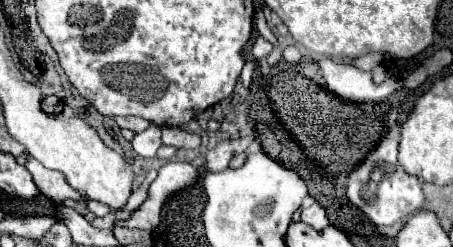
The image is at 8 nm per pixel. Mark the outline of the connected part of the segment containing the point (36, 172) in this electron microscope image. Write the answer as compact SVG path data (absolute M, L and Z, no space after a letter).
M26 162L26 168L32 172L32 178L34 178L36 186L40 188L40 192L44 196L48 196L50 200L54 200L58 204L64 202L66 198L72 198L72 200L78 202L87 201L78 192L72 192L72 188L68 188L68 182L64 180L64 174L62 172L48 170L40 162Z

